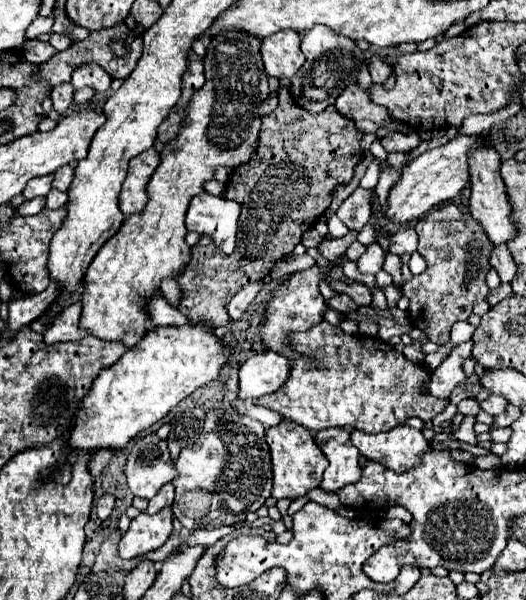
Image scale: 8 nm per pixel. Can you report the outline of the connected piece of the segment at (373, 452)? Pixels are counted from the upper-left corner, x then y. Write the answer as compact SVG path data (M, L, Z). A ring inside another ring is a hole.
M405 424L379 434L353 430L351 442L367 460L381 462L395 472L413 468L417 462L421 462L421 454L429 450L429 442L421 434L421 430L409 428Z

